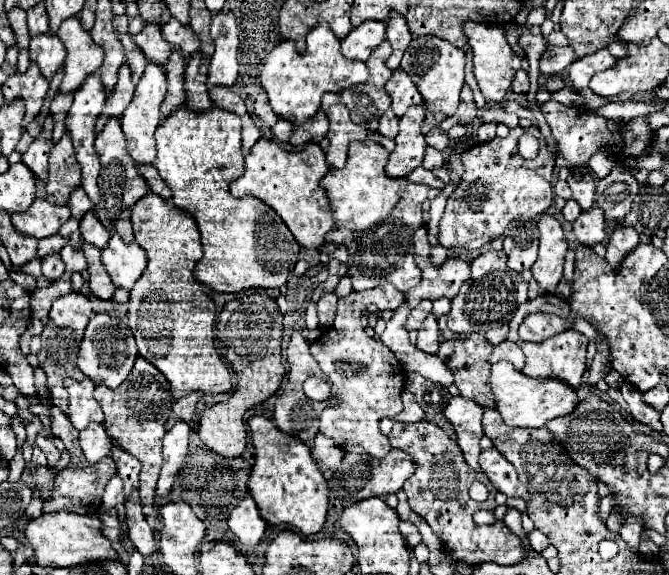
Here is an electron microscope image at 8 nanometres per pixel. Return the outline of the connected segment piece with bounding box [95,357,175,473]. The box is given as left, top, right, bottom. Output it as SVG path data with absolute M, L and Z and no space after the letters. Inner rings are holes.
M137 357L131 375L117 387L97 387L95 399L99 401L103 413L105 413L105 429L109 431L113 443L135 455L143 469L153 469L153 473L159 473L163 465L161 455L161 439L165 433L165 423L171 413L171 405L175 403L169 381L163 373L157 373L157 367L151 367L151 363L143 357Z

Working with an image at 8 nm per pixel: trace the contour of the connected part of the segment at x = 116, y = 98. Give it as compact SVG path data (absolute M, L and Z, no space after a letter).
M123 63L119 67L119 81L105 101L103 115L105 117L119 117L127 109L127 105L131 103L133 91L135 91L135 85L131 81L131 69L129 69L127 63Z

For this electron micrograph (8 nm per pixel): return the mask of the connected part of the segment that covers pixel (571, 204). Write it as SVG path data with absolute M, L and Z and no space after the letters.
M569 199L569 201L565 203L565 207L563 207L563 211L561 211L561 213L563 213L563 217L565 217L567 221L571 221L571 223L573 223L573 221L579 217L579 213L581 213L581 207L577 205L577 201Z

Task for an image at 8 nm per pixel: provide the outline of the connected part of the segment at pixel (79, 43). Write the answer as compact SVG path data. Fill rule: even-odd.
M69 17L61 23L57 37L65 43L67 59L65 59L65 77L61 83L61 91L75 91L89 73L95 73L103 63L103 49L91 39L91 33L83 29L81 19Z

